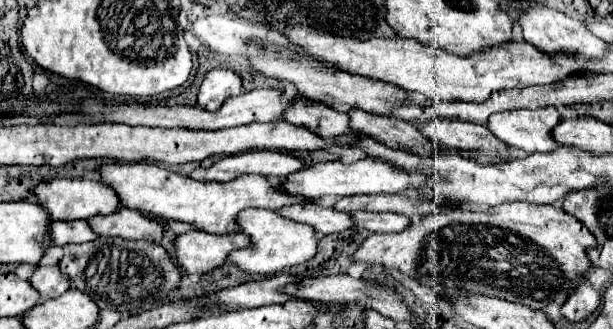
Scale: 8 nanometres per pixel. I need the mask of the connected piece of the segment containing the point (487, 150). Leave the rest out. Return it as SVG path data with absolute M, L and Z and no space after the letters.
M433 120L429 124L419 124L417 128L429 140L457 150L463 158L469 158L481 166L511 160L509 146L497 140L497 136L493 136L485 124L473 124L465 120Z

